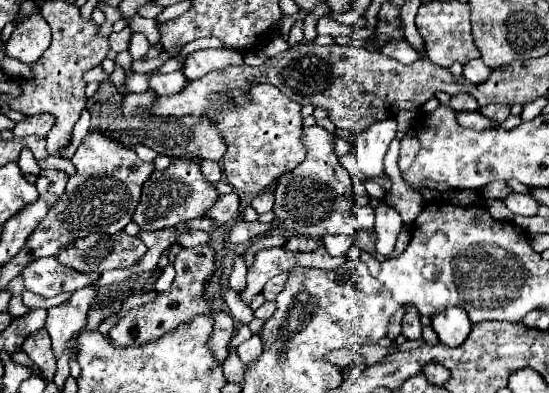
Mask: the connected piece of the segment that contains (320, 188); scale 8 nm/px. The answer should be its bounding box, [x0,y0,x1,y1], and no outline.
[274,126,374,254]

